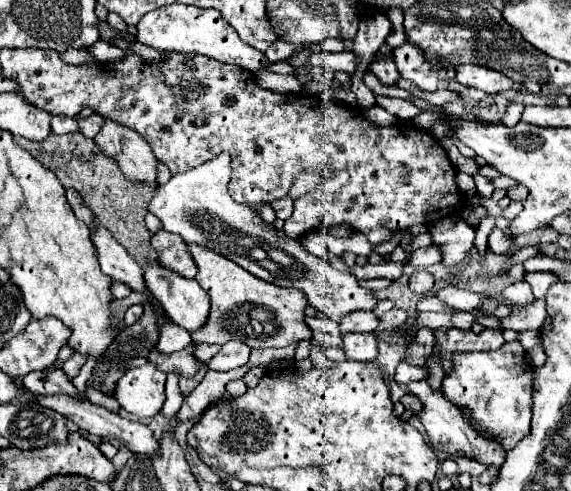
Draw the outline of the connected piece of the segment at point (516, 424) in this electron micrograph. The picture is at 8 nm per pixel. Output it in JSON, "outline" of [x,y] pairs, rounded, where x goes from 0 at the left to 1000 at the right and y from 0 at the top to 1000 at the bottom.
{"outline":[[[909,697],[881,701],[867,717],[807,717],[793,721],[793,754],[776,770],[776,802],[797,823],[811,851],[825,855],[842,884],[856,884],[867,892],[881,916],[895,916],[916,888],[926,884],[930,864],[930,831],[933,831],[933,745],[923,737],[923,721]]]}

